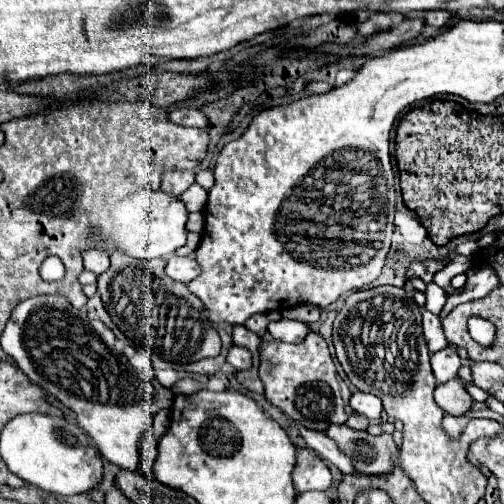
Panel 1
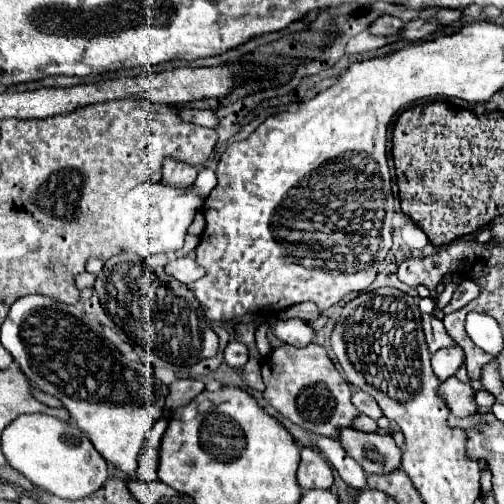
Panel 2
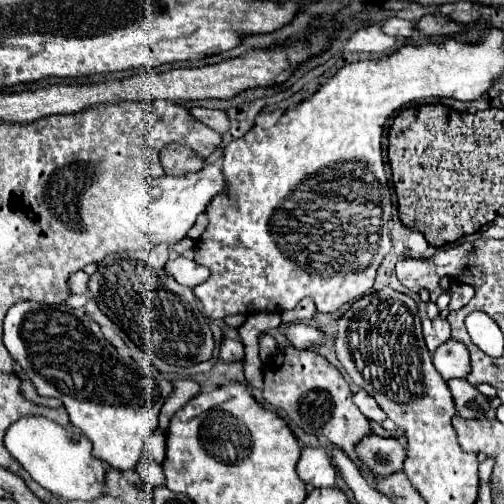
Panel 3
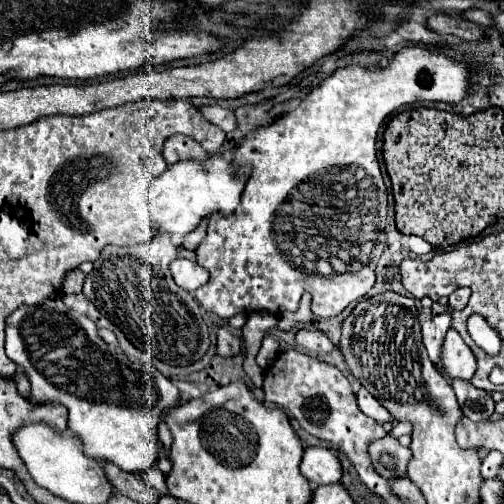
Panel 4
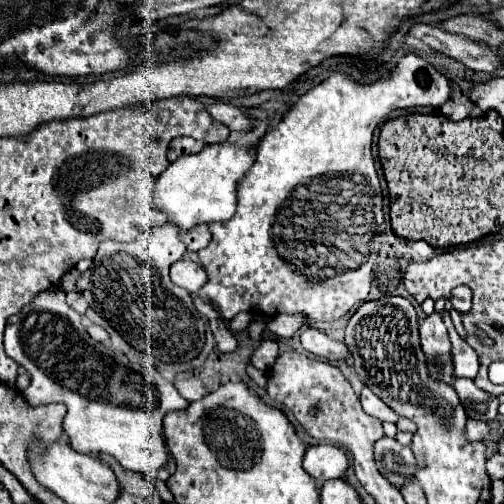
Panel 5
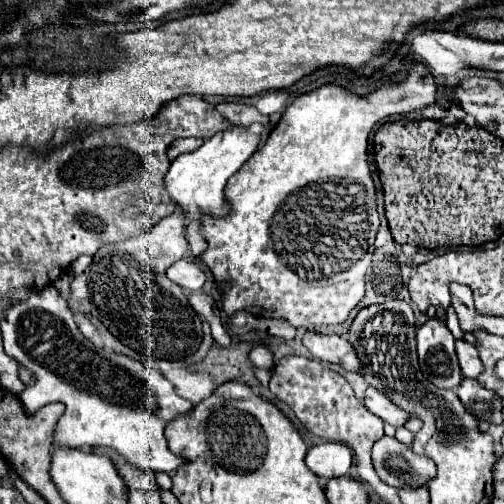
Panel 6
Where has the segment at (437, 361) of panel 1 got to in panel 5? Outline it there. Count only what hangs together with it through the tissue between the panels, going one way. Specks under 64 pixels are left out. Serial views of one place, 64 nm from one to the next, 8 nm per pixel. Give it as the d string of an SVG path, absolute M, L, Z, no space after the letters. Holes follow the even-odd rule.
M443 298L435 301L435 311L443 314L444 323L448 329L448 336L452 342L452 364L454 364L454 376L474 378L478 374L478 356L476 352L462 340L452 324L449 312L445 309L446 300Z

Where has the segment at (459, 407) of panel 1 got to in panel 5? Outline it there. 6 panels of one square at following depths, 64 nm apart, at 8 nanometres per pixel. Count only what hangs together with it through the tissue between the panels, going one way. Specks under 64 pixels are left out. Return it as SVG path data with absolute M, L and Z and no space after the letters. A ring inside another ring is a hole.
M456 378L454 380L454 390L468 414L468 418L474 420L494 420L498 416L498 400L496 396L476 388L474 380L468 378Z

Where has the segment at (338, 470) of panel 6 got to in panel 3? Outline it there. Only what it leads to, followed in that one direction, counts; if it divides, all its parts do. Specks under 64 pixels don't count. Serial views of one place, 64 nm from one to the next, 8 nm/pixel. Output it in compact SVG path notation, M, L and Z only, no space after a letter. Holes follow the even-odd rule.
M304 448L298 462L298 476L310 488L330 488L334 486L336 470L332 468L326 450L322 448Z

